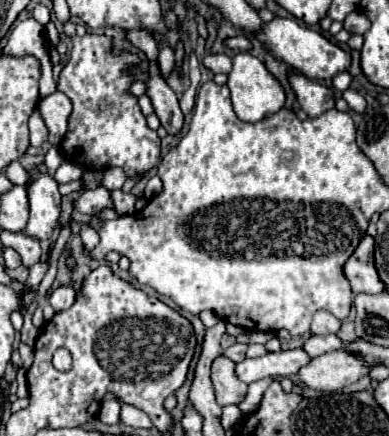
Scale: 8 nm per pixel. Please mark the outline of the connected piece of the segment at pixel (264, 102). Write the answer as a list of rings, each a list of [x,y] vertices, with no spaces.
[[[239,53],[233,59],[233,71],[229,73],[229,81],[227,87],[231,91],[231,101],[233,101],[233,109],[237,113],[237,117],[241,121],[261,121],[273,113],[277,113],[279,109],[283,109],[285,105],[285,89],[281,87],[281,83],[267,71],[267,67],[253,57],[251,53]]]

